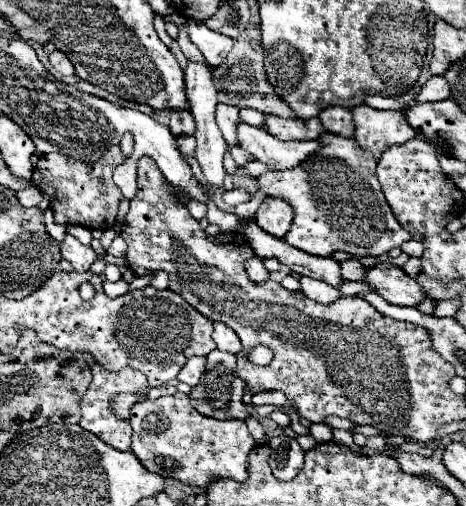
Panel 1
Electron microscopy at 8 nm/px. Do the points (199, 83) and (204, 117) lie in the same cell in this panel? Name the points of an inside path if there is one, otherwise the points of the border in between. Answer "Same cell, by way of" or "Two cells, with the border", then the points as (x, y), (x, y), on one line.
Same cell, by way of (202, 100)

